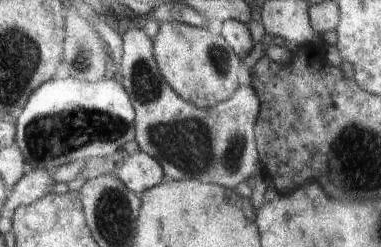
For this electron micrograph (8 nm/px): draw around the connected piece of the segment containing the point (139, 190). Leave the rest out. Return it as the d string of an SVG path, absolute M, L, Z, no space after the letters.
M144 150L121 160L119 177L136 194L144 194L162 184L167 176L161 161Z

